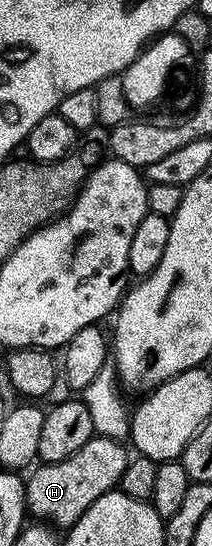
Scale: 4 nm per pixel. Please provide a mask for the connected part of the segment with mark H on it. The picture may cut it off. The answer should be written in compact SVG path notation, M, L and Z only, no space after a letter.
M96 435L66 461L37 466L31 472L33 475L27 476L24 488L27 514L33 520L43 521L56 529L71 528L90 505L98 501L98 497L102 497L119 484L130 460L129 448L124 446L119 439L107 439Z

